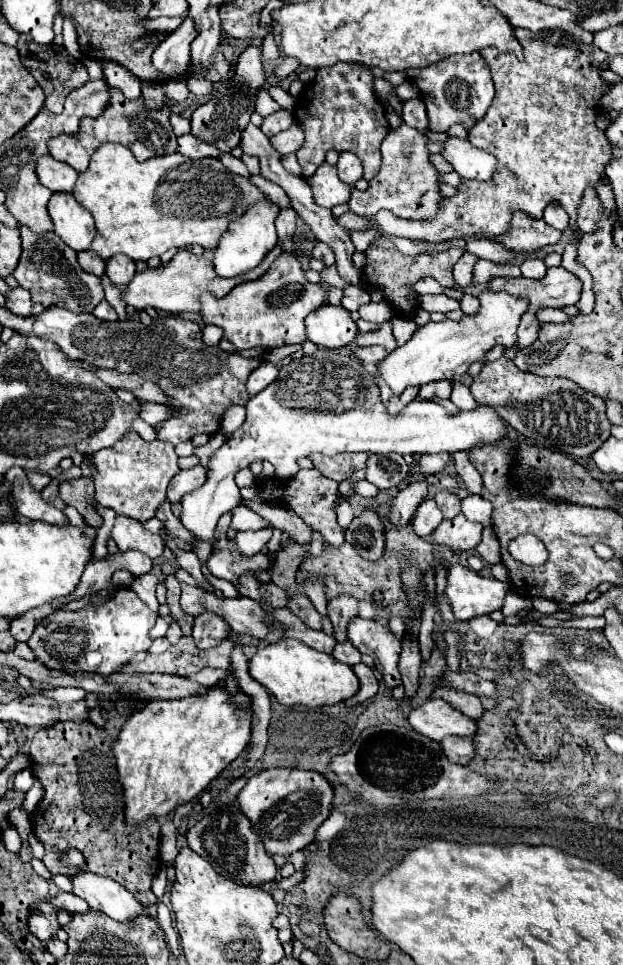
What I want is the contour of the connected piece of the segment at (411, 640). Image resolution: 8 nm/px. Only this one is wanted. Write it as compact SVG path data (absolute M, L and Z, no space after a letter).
M406 633L402 639L402 653L400 653L400 673L402 683L408 697L414 697L418 689L418 673L422 667L422 655L418 647L418 635Z

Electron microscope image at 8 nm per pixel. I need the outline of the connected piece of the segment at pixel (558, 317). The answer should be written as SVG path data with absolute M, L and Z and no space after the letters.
M544 309L544 311L538 311L538 319L542 323L566 323L570 315L564 313L562 309Z

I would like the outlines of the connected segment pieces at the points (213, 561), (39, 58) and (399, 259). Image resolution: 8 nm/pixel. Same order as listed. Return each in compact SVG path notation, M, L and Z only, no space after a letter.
M222 535L214 543L212 557L208 559L208 569L214 577L230 581L234 587L238 587L238 579L242 573L248 571L261 572L270 569L270 557L268 554L257 553L252 557L240 555L234 541L228 541L226 535Z
M20 35L16 47L20 51L20 59L22 59L24 67L34 75L38 85L44 89L44 95L46 95L44 107L54 113L62 111L64 99L72 89L78 89L88 81L88 73L86 73L82 61L74 59L64 47L58 47L54 43L50 43L50 47L38 47L30 35Z
M378 239L376 243L372 243L366 249L366 267L362 271L364 281L370 283L370 287L378 287L384 295L384 299L390 303L390 307L394 309L394 313L398 317L412 317L414 311L420 307L420 293L414 291L414 283L426 277L436 279L440 285L444 285L446 289L450 289L452 285L456 285L454 277L452 277L452 267L448 265L448 251L446 253L434 253L434 255L402 255L400 251L396 251L396 247L388 241L388 239Z

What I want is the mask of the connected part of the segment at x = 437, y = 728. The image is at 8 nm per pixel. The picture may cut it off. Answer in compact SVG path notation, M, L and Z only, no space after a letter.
M428 699L422 705L414 707L408 713L408 721L412 729L436 741L448 735L470 737L476 733L476 723L442 699Z

